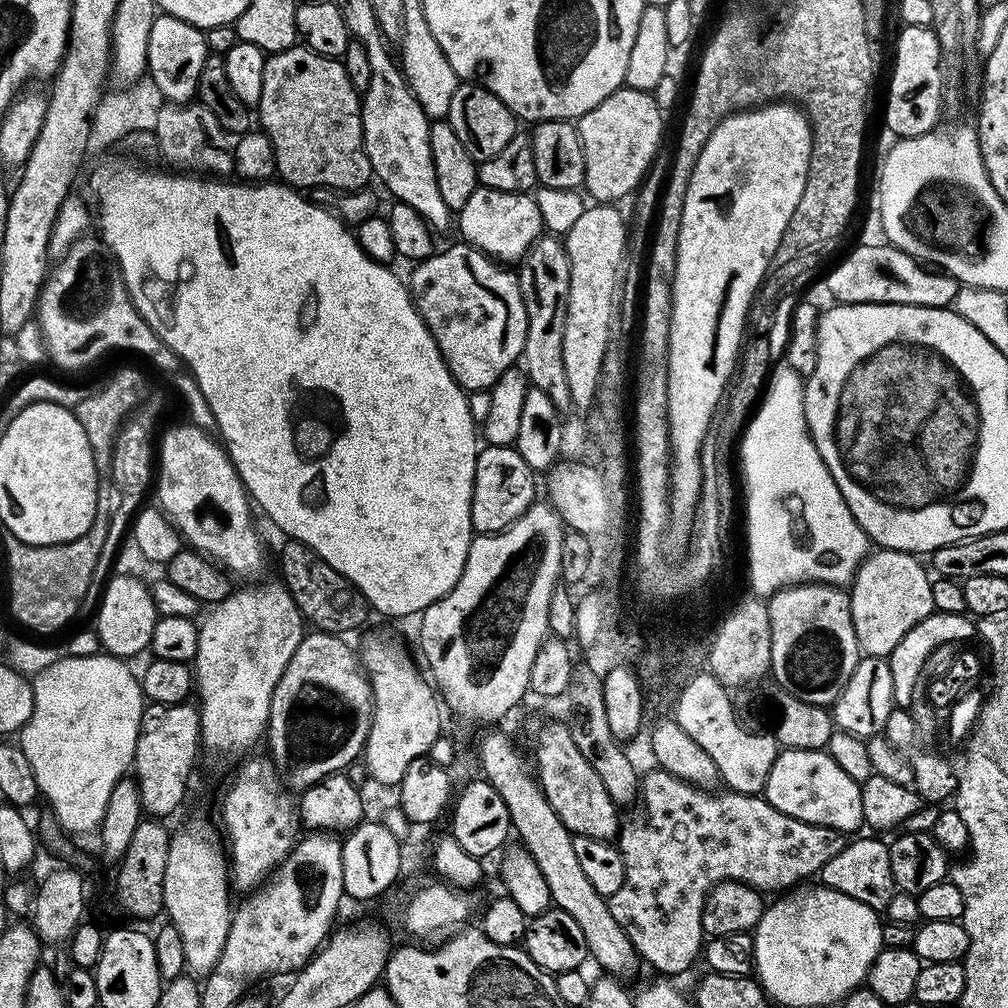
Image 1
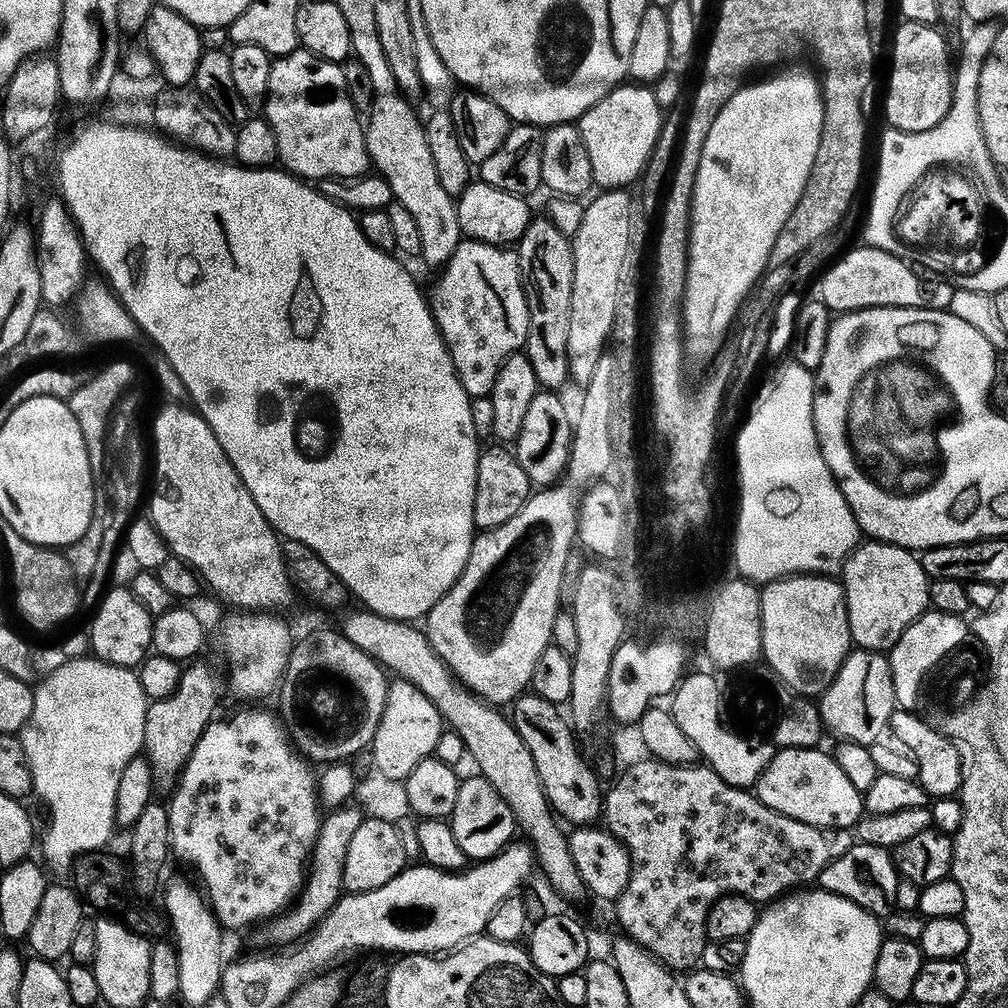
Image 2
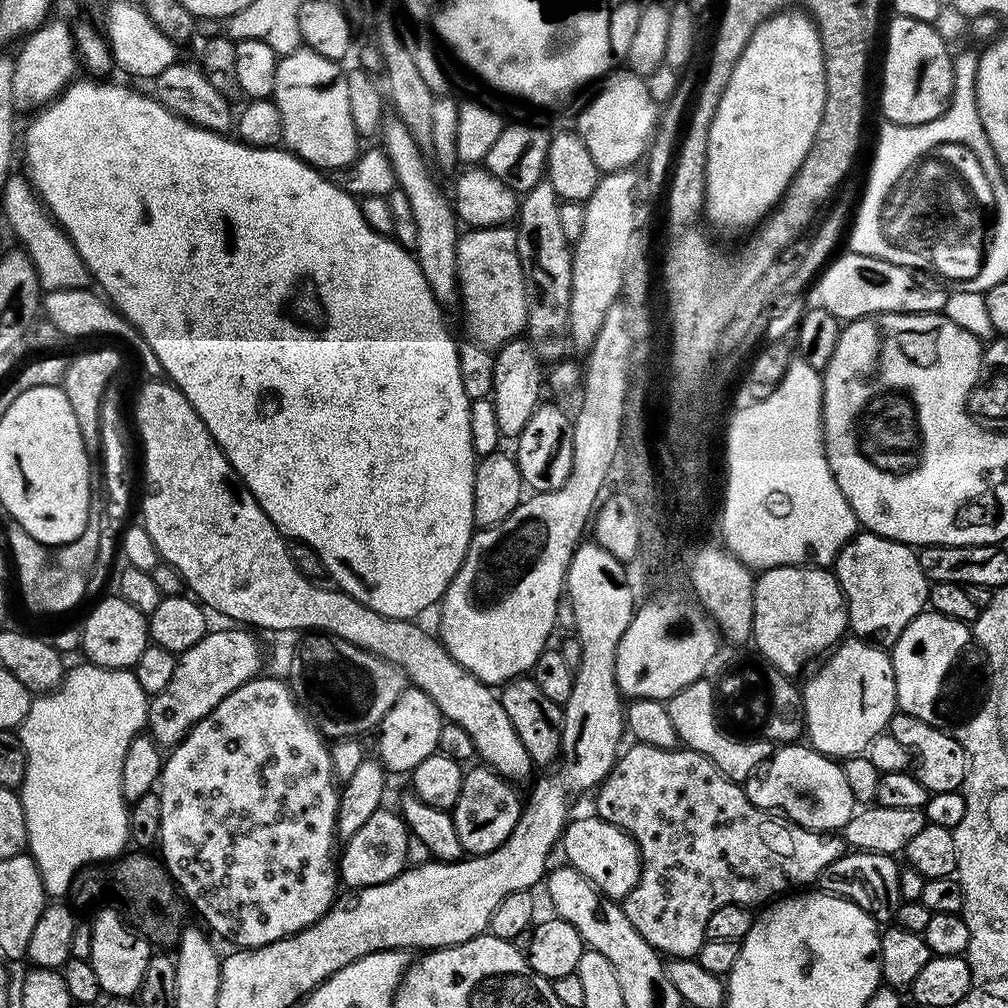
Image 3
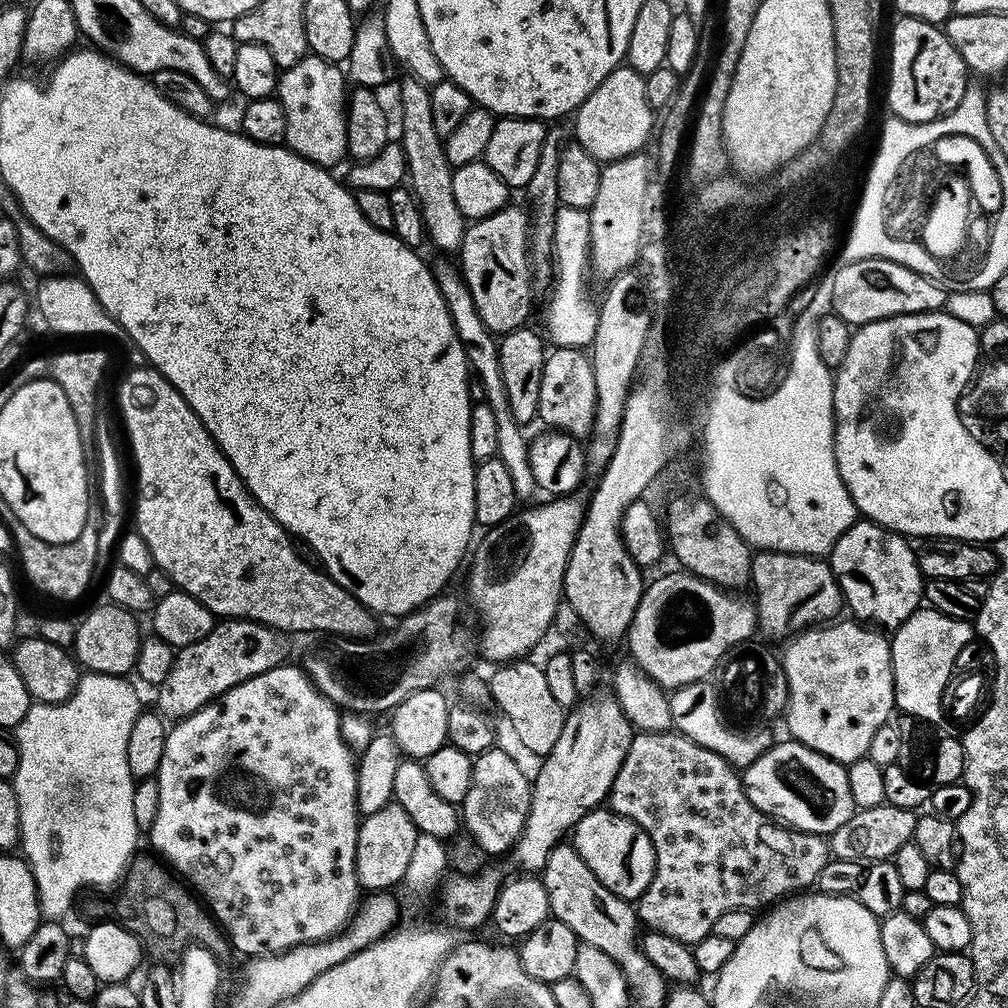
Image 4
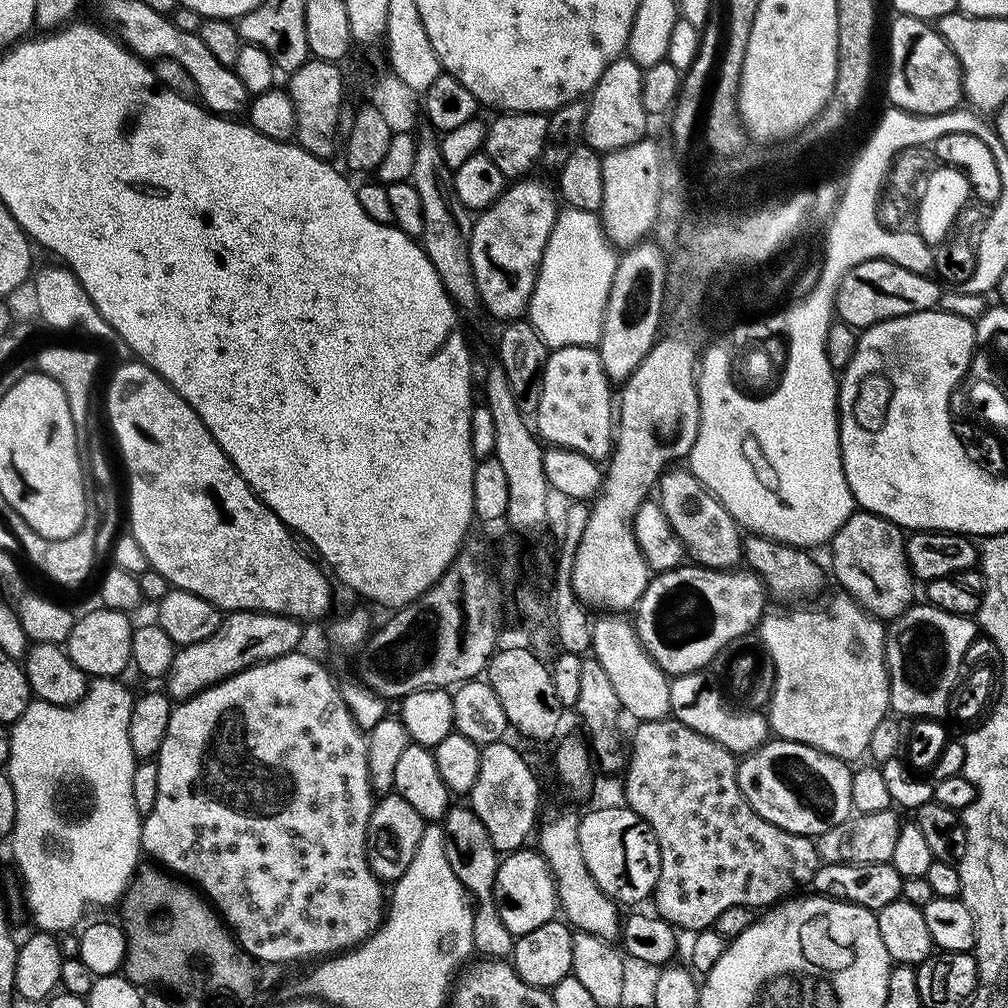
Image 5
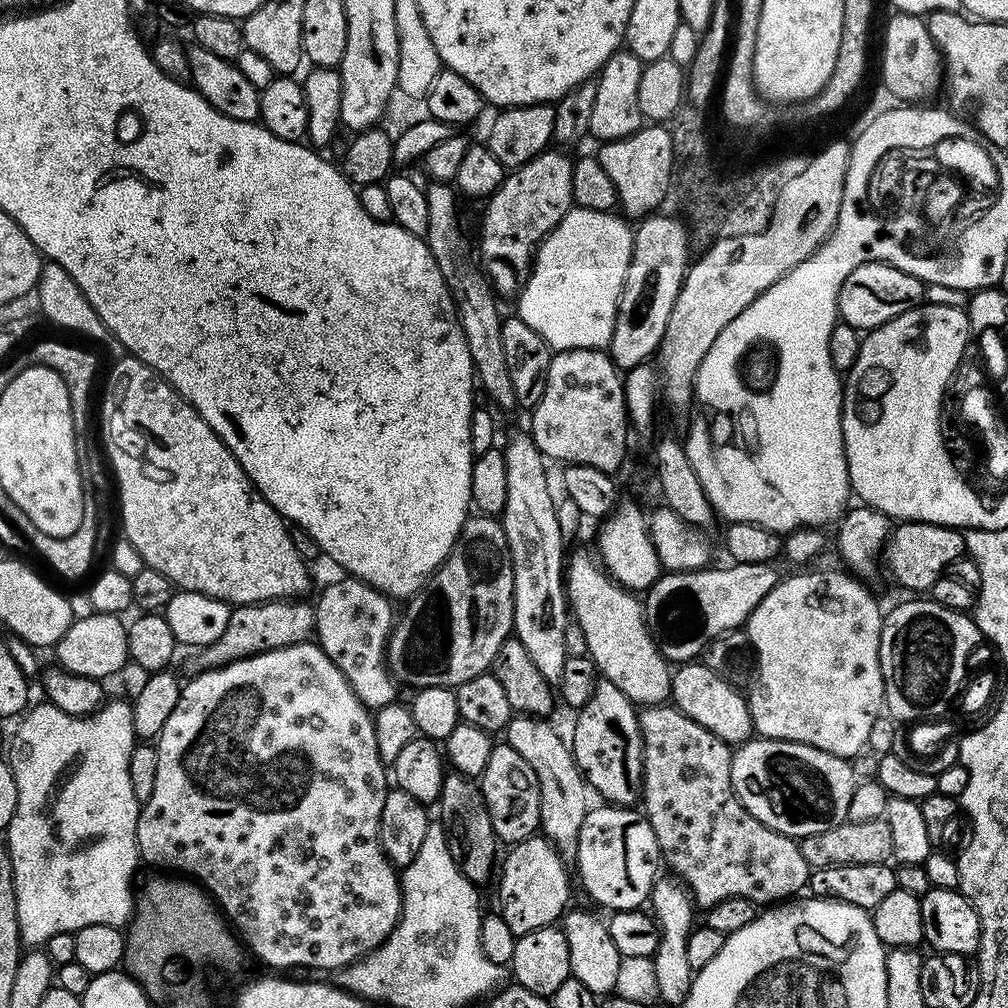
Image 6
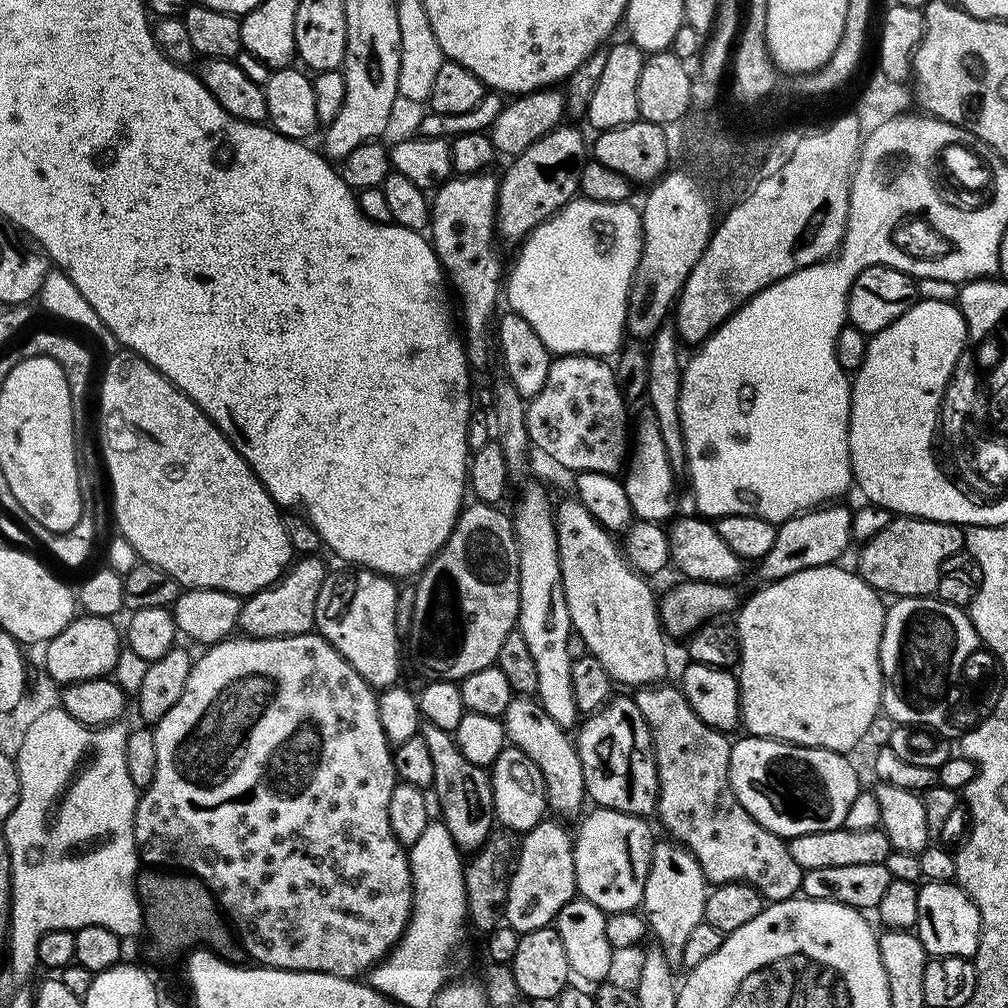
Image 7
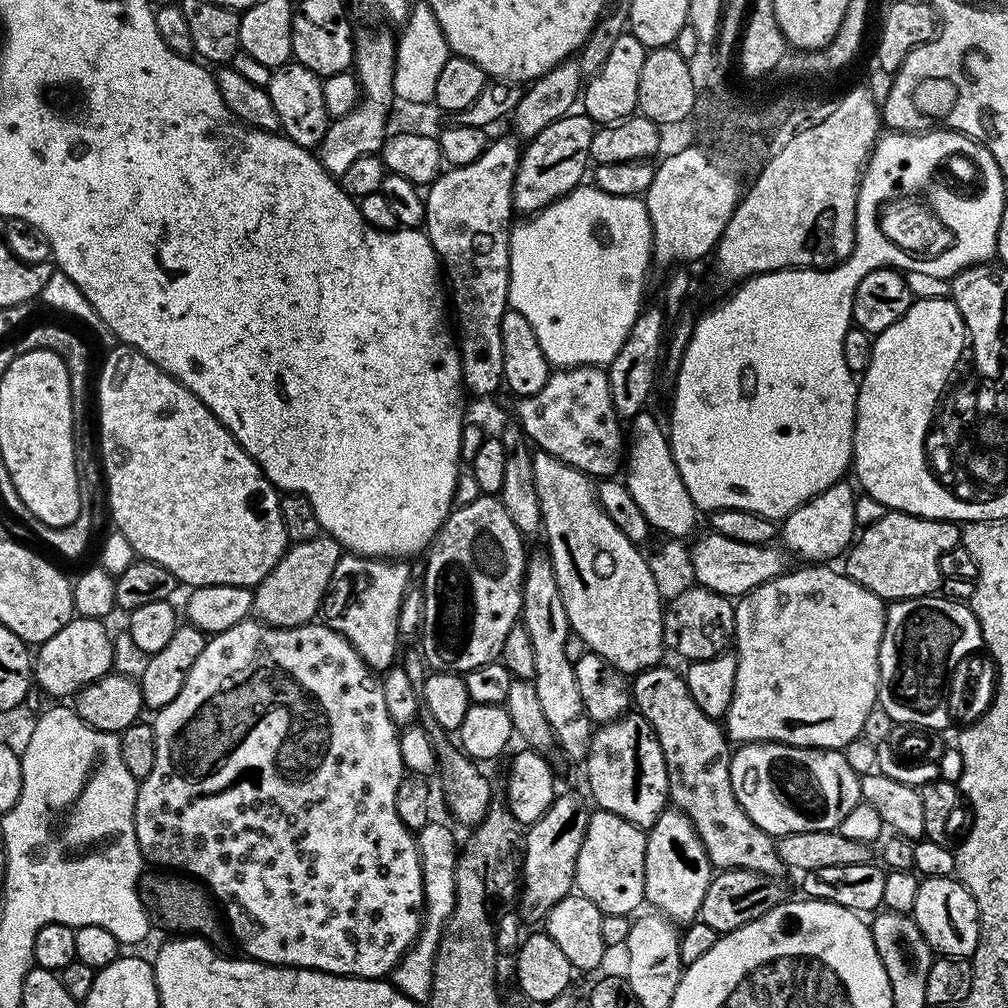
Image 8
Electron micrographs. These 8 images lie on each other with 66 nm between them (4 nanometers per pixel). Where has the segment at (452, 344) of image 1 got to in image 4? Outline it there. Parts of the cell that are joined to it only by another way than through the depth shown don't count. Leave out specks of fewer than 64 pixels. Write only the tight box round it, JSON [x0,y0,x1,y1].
[458,202,534,334]

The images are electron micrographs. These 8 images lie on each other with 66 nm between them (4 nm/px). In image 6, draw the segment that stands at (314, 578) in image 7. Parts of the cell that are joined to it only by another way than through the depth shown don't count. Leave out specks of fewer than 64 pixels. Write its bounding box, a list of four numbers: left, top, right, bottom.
[196,598,316,670]

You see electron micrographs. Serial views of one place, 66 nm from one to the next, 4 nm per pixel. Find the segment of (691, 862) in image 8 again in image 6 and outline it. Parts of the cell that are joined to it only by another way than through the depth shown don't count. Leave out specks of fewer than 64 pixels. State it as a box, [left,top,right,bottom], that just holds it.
[650,877,696,1006]

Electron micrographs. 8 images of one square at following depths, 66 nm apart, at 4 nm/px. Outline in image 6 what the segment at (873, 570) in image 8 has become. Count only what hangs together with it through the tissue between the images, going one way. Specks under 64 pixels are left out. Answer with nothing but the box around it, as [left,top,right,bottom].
[882,520,965,594]

